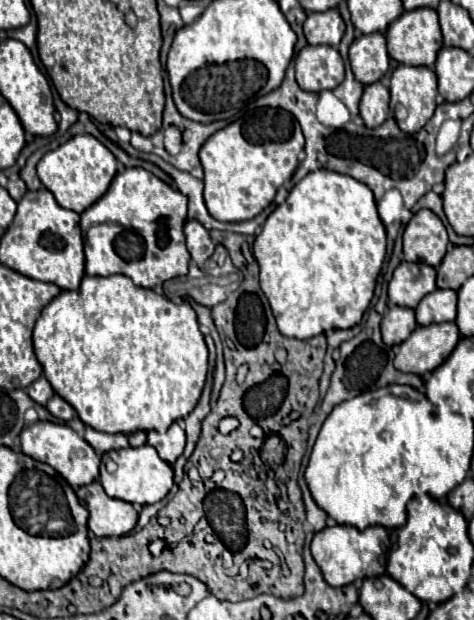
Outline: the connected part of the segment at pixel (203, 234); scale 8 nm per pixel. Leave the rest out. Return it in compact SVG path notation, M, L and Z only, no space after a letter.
M187 221L183 227L183 233L187 237L187 249L191 253L191 259L197 263L199 269L203 269L203 263L211 257L215 243L209 237L209 231L199 221Z

